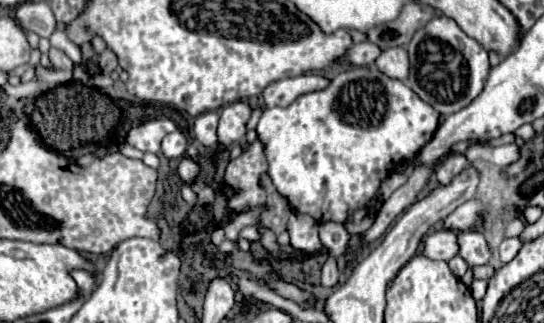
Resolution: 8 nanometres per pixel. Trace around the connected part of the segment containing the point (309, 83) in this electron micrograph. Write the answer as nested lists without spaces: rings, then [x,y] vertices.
[[[304,74],[304,76],[296,76],[296,78],[284,78],[284,80],[268,84],[264,88],[264,92],[262,92],[262,98],[264,98],[264,104],[268,108],[288,106],[298,96],[322,90],[328,84],[330,84],[330,80],[326,76],[314,76],[314,74]]]

